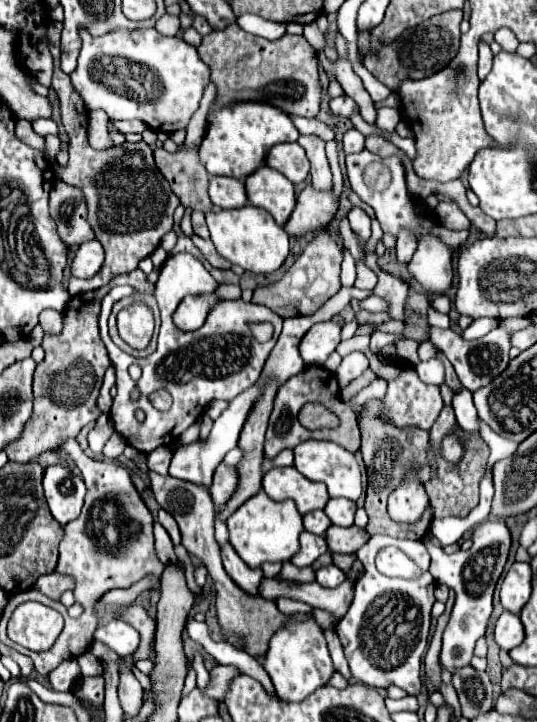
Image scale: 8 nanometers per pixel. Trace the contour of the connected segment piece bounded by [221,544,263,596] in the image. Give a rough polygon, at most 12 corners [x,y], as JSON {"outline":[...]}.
{"outline":[[231,544],[221,548],[223,568],[247,594],[259,596],[261,568],[249,568]]}

